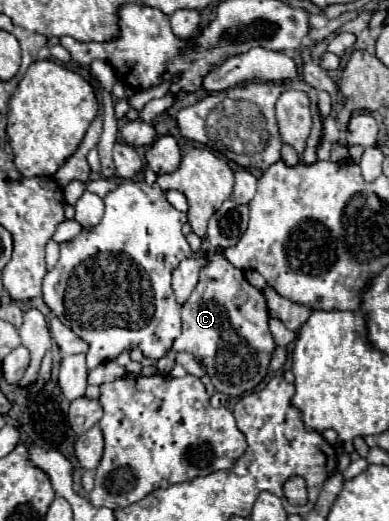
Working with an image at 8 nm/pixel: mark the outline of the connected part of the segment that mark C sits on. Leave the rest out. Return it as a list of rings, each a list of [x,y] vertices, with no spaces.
[[[202,251],[202,257],[206,259],[206,265],[200,269],[200,279],[196,289],[192,291],[190,299],[182,305],[182,335],[174,341],[174,351],[186,351],[198,359],[206,371],[206,375],[212,379],[218,393],[224,393],[228,397],[240,397],[246,391],[252,391],[258,387],[258,383],[266,377],[268,365],[274,353],[274,339],[268,329],[268,307],[266,299],[260,289],[252,287],[244,271],[234,267],[222,251]]]

